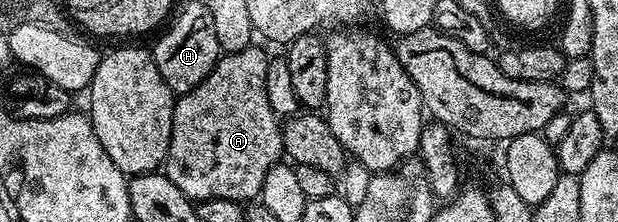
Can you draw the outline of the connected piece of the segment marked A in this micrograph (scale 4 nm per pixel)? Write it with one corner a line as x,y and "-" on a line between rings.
254,44
246,50
225,54
217,59
215,68
191,92
180,95
173,103
173,123
169,151
163,163
163,173
194,203
222,198
242,204
260,199
267,172
283,158
279,116
267,100
267,54

